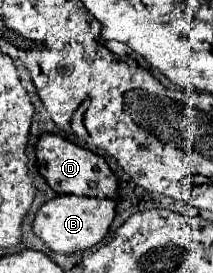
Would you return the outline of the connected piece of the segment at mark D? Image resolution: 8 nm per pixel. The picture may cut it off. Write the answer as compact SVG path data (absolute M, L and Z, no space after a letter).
M41 135L37 143L37 159L39 159L39 171L47 179L49 187L57 195L81 195L81 197L111 197L119 199L119 181L107 161L83 147L73 145L71 141L59 137L59 135Z

